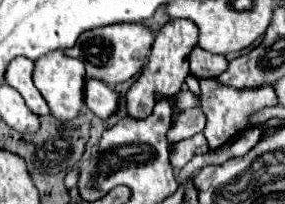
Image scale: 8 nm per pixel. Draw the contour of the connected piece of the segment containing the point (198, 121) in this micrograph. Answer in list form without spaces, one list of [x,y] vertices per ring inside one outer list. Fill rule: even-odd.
[[[187,110],[187,112],[183,112],[181,116],[179,116],[179,120],[177,120],[177,124],[169,130],[169,134],[167,134],[167,140],[169,142],[179,142],[179,140],[183,140],[183,138],[189,138],[189,136],[193,136],[193,134],[199,134],[199,132],[203,132],[203,126],[205,126],[205,116],[203,116],[203,112],[199,110]]]

